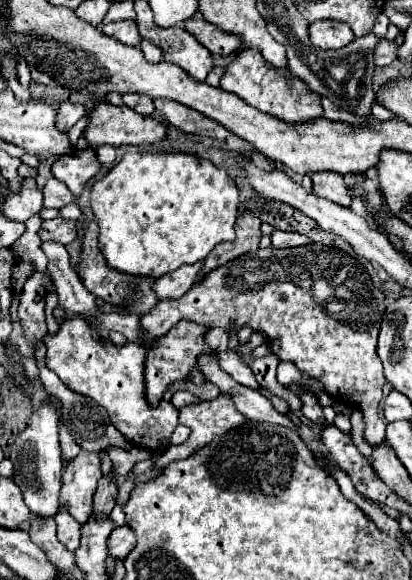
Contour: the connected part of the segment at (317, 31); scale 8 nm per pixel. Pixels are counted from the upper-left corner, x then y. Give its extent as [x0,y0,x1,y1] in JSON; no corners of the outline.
[309,20,355,48]

